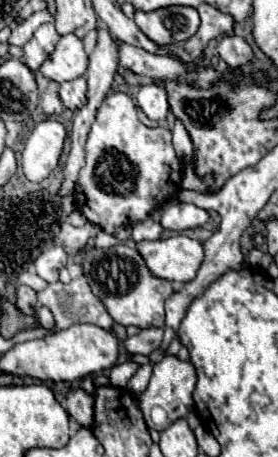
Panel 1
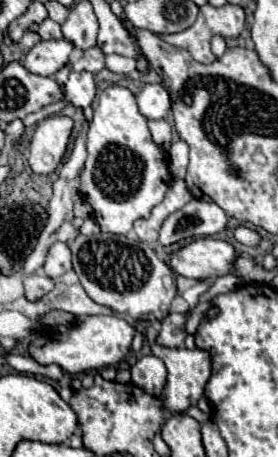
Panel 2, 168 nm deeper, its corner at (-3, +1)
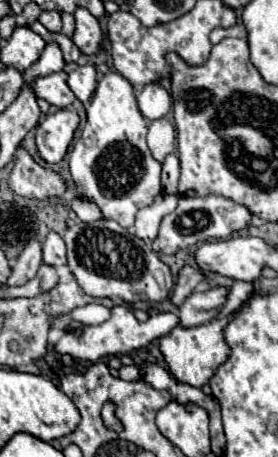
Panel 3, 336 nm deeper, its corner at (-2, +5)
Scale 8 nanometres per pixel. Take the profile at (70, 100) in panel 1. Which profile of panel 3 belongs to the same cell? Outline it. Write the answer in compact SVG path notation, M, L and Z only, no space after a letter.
M77 66L69 76L67 84L73 90L73 94L87 104L97 88L97 76L95 76L95 66Z

